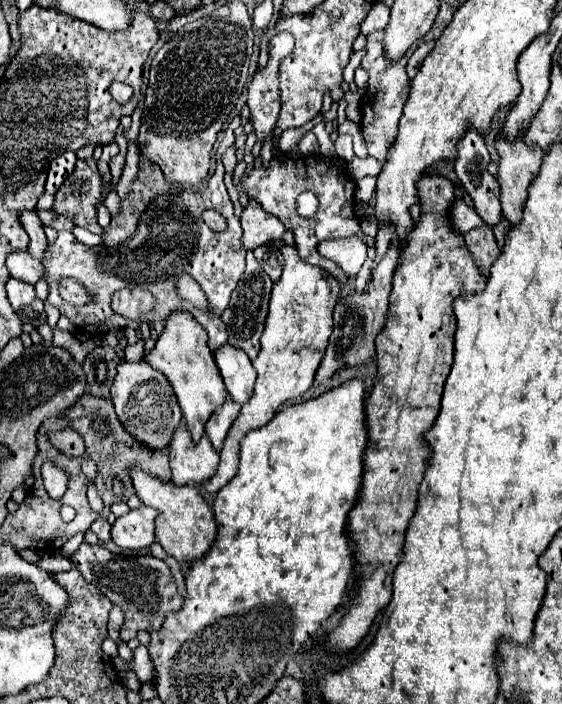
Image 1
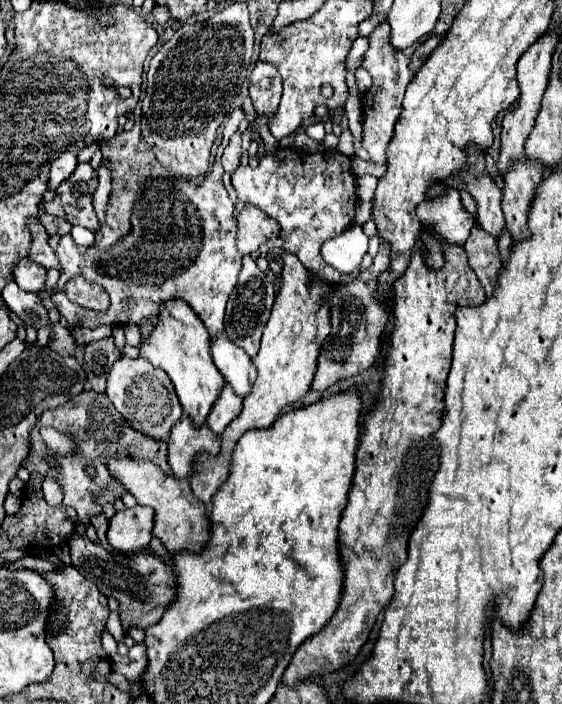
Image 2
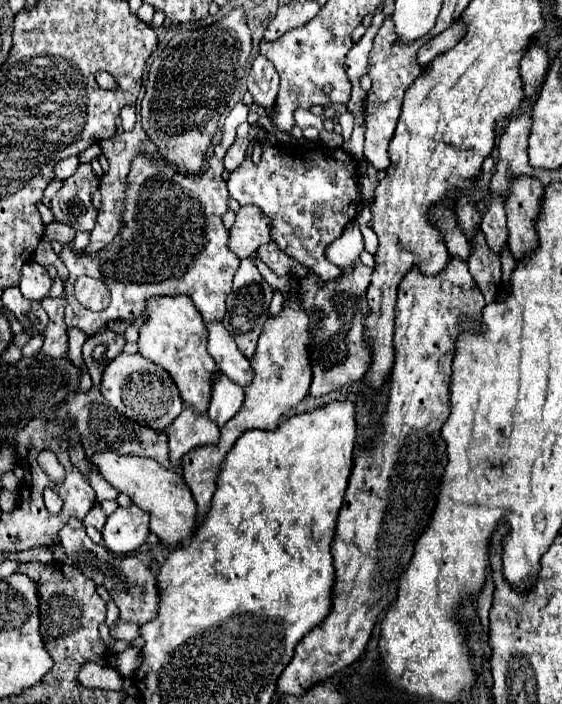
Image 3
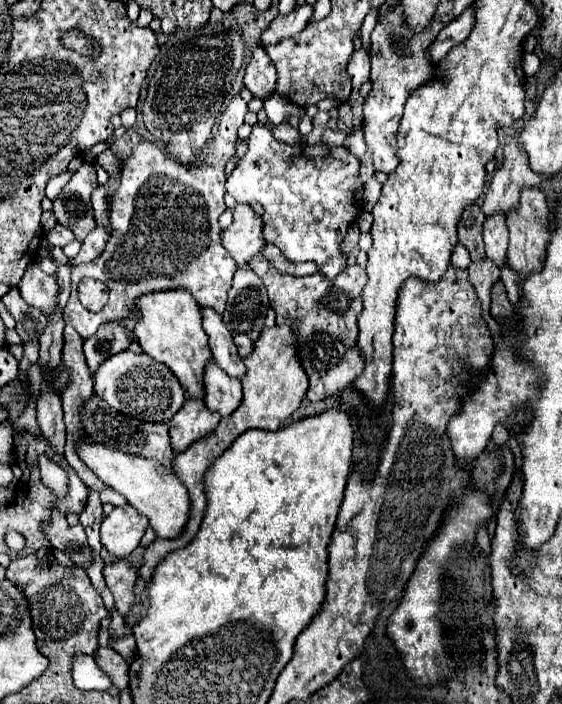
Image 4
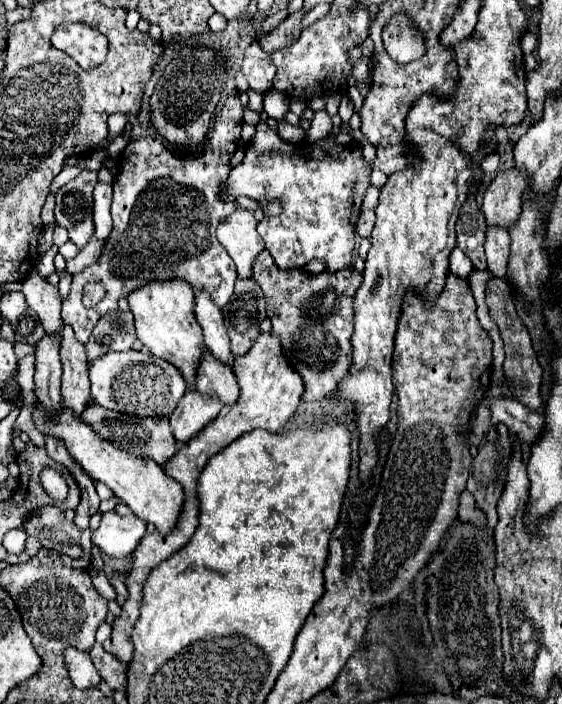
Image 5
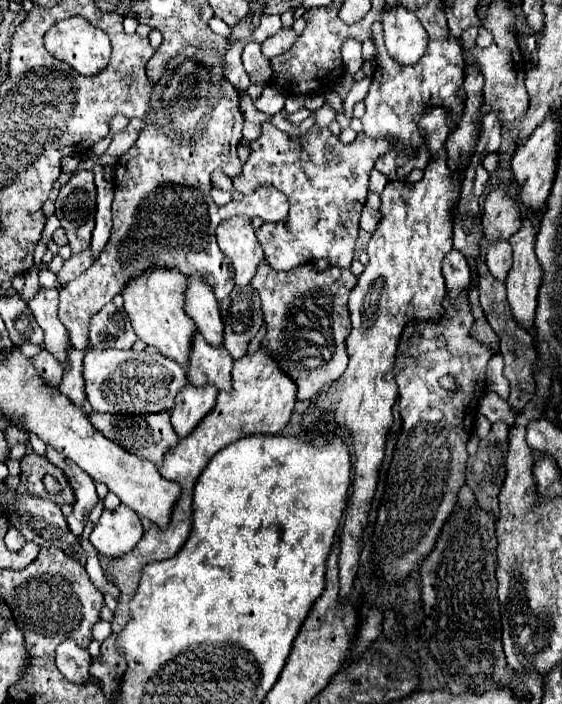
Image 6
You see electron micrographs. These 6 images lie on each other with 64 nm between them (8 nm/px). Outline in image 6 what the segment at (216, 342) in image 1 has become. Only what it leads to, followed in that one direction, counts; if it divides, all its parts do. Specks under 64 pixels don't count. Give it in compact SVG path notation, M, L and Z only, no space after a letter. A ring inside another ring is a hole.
M222 82L222 98L218 106L214 108L212 116L204 120L200 130L192 136L176 136L170 128L164 126L148 126L140 132L140 138L136 144L120 156L116 164L116 174L114 174L114 202L112 202L113 227L110 240L102 252L102 256L92 264L92 282L70 282L68 288L60 290L60 310L58 316L66 330L70 332L70 342L74 348L84 350L88 348L88 326L90 320L96 312L100 312L116 294L122 294L126 284L144 272L152 268L176 268L184 276L200 276L212 290L218 302L230 296L234 288L234 276L232 276L232 266L230 260L220 252L214 230L216 226L232 218L234 214L243 214L250 218L259 216L264 222L276 222L282 220L288 214L288 200L282 192L276 192L274 188L256 188L251 194L244 195L242 200L232 200L226 206L216 206L210 190L212 190L212 172L222 170L228 176L236 176L240 172L240 160L236 156L238 142L242 140L242 128L244 116L240 112L240 96L236 88L230 82Z

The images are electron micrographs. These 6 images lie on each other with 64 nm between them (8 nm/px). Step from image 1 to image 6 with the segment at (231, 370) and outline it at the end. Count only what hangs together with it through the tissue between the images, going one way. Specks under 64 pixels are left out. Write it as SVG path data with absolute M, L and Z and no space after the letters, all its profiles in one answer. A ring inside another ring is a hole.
M196 276L188 278L186 312L192 316L198 326L198 332L212 348L224 346L224 326L218 302L208 284L204 284L204 280L196 280Z

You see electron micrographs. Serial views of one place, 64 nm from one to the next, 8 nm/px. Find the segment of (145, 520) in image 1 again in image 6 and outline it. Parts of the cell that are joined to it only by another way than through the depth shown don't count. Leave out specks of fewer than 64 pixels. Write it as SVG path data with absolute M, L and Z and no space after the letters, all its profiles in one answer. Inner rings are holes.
M120 504L116 510L102 512L90 534L90 542L98 554L116 558L128 554L138 544L142 534L142 522L136 512L132 512L126 504Z

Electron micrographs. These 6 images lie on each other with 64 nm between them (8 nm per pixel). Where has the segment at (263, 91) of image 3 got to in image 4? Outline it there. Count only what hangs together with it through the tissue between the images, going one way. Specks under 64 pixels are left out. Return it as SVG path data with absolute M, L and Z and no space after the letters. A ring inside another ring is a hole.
M256 48L252 54L252 60L246 68L246 78L244 78L246 88L252 92L254 98L266 100L274 94L276 88L276 68L264 48Z

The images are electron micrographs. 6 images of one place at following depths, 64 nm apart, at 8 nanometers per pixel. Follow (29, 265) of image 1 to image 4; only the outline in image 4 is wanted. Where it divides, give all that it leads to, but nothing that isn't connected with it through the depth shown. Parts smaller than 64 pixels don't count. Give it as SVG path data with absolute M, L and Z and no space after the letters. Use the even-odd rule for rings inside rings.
M32 262L26 268L26 272L24 272L22 282L20 282L18 288L20 288L20 294L26 300L26 304L36 306L46 316L48 316L48 312L52 312L52 308L56 308L58 284L56 284L54 276L42 272L36 262Z

